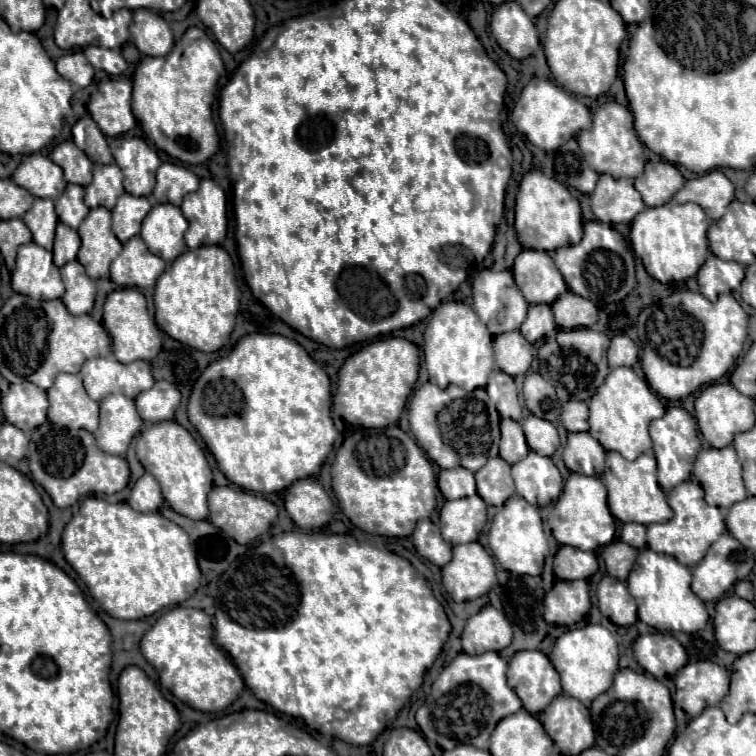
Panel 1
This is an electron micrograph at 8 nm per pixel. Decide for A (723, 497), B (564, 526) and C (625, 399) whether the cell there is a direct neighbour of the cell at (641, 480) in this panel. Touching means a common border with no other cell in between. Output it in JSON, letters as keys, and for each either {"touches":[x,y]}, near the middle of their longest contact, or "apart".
{"A":"apart","B":{"touches":[607,503]},"C":{"touches":[624,456]}}

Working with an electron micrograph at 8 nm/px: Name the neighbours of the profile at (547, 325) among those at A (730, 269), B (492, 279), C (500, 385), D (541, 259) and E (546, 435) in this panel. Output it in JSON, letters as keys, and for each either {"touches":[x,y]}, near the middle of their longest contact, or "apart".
{"A":"apart","B":{"touches":[525,316]},"C":"apart","D":{"touches":[540,303]},"E":"apart"}

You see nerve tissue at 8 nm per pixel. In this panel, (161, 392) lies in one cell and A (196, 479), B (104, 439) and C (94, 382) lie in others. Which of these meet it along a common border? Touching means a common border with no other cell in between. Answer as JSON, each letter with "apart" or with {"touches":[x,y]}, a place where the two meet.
{"A":{"touches":[159,422]},"B":{"touches":[138,412]},"C":{"touches":[144,390]}}

